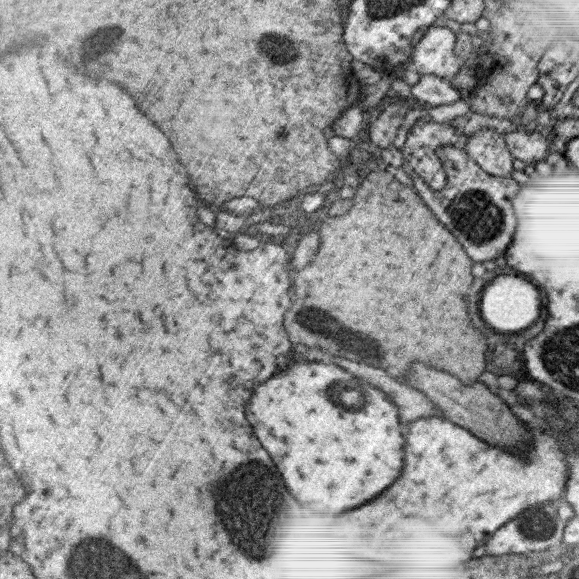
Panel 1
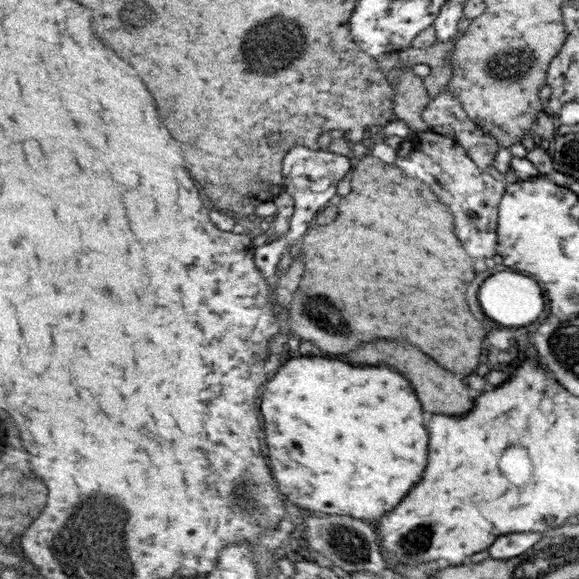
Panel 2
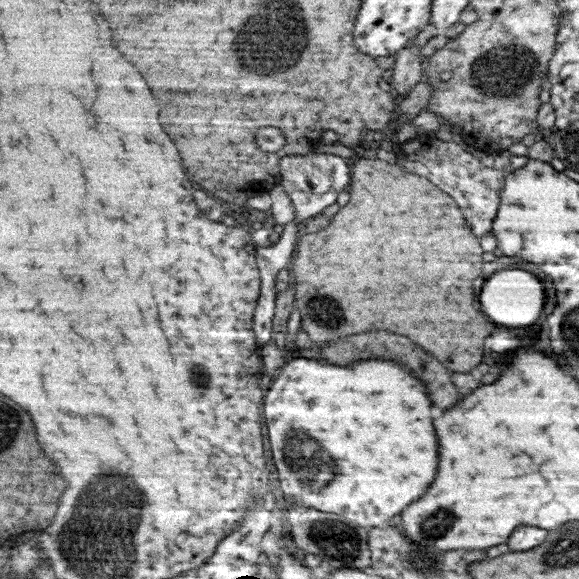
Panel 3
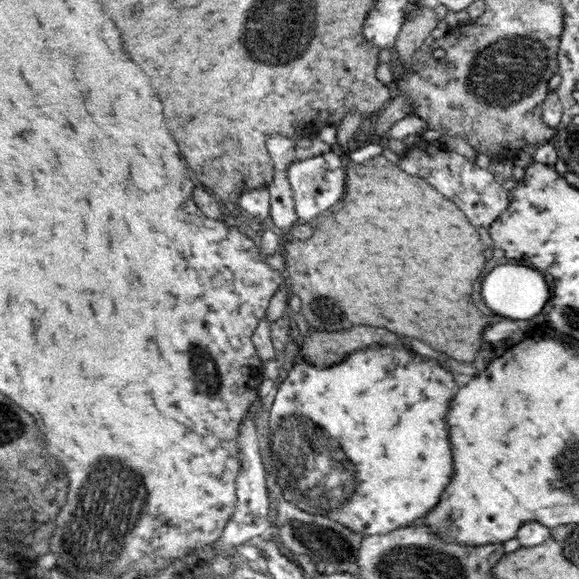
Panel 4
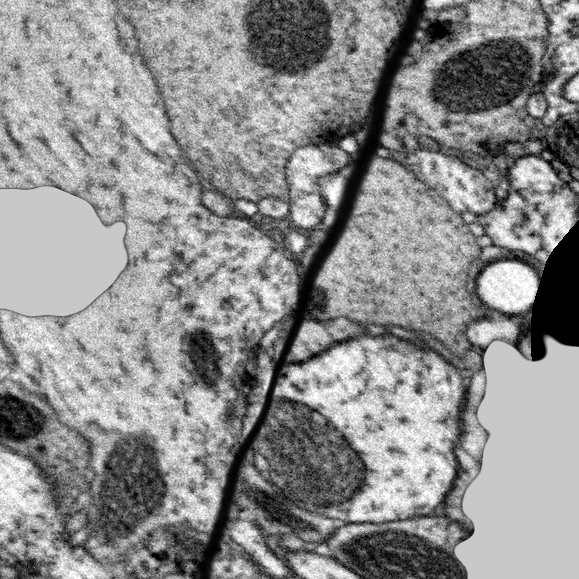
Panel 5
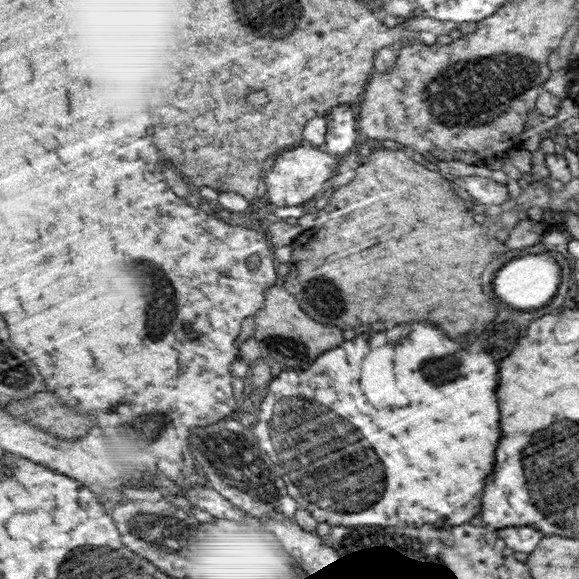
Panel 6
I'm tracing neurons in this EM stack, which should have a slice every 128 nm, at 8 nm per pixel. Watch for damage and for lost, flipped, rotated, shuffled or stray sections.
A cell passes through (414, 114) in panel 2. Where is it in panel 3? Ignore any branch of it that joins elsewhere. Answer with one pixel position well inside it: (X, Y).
(407, 67)

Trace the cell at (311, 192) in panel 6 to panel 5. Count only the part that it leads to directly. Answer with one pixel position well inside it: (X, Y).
(307, 208)

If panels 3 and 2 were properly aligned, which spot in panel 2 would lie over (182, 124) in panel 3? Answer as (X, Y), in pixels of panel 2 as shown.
(184, 125)

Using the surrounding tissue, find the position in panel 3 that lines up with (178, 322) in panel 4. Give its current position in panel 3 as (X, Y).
(170, 321)

